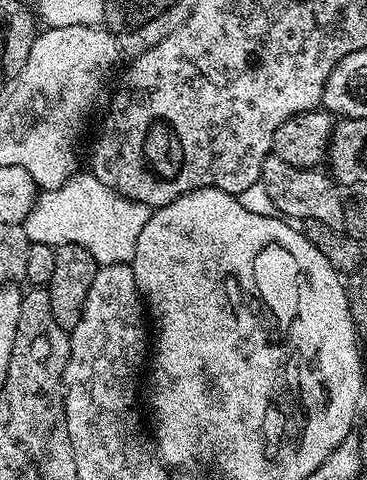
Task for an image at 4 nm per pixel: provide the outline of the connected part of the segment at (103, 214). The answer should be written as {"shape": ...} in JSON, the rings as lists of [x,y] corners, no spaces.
{"shape":[[[79,171],[61,187],[40,192],[36,196],[33,211],[22,226],[32,245],[76,245],[85,247],[85,251],[89,251],[99,265],[122,265],[130,262],[137,247],[137,235],[141,235],[141,224],[123,225],[123,205],[125,199],[120,193],[105,187],[105,183],[101,183],[101,179],[94,177],[90,171]]]}

